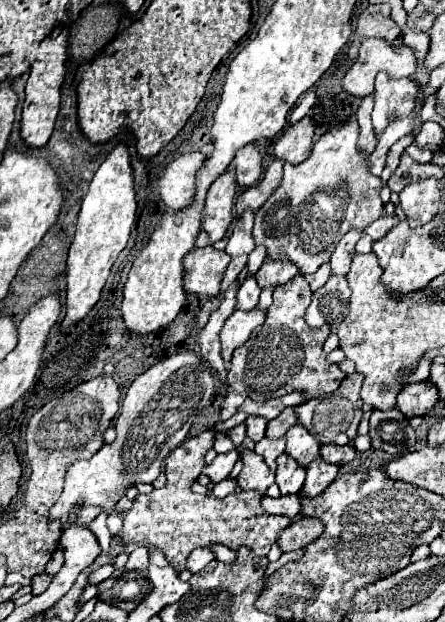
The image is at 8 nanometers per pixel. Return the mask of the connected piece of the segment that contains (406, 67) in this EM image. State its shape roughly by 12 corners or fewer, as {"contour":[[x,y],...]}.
{"contour":[[362,39],[342,79],[346,93],[372,95],[378,71],[410,77],[418,63],[408,45]]}

